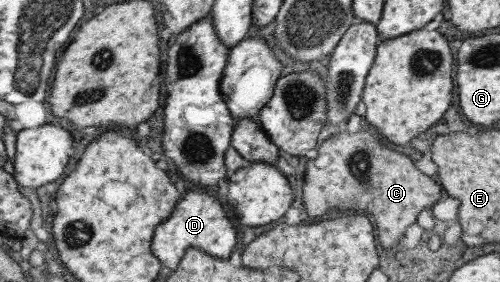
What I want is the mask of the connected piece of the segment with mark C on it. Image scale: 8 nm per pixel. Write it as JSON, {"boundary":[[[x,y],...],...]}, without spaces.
{"boundary":[[[340,127],[337,135],[331,135],[319,148],[313,159],[307,159],[304,167],[304,179],[302,182],[302,205],[307,217],[323,218],[327,212],[335,210],[351,210],[349,213],[362,213],[375,219],[377,240],[383,250],[390,250],[401,240],[405,228],[426,208],[439,200],[440,186],[429,176],[418,171],[413,161],[403,153],[387,152],[387,148],[379,142],[379,134],[371,127],[369,130],[359,129],[355,133],[347,133],[344,127]]]}

